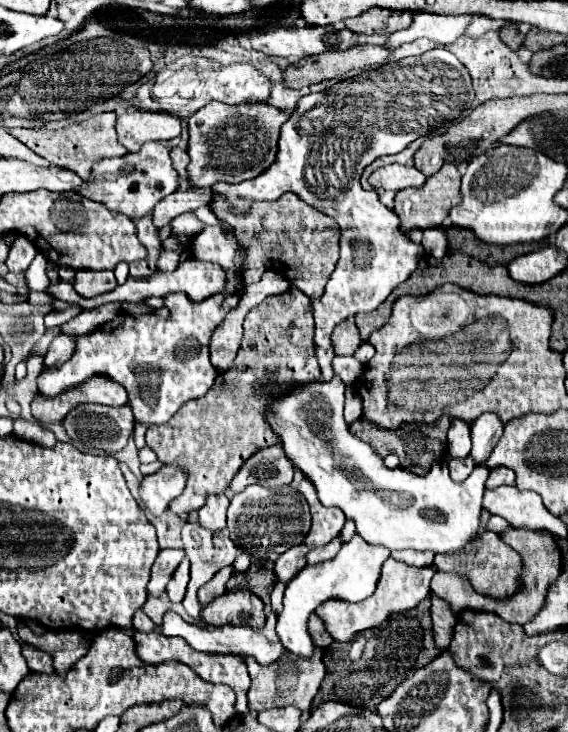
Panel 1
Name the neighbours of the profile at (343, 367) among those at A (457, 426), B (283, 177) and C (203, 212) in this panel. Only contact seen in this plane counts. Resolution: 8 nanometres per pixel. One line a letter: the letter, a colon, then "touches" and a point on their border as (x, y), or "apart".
A: apart
B: touches (331, 365)
C: apart

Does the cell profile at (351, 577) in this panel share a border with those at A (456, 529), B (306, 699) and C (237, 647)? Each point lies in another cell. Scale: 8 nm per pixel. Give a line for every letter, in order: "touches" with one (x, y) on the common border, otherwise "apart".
A: touches (372, 543)
B: touches (304, 657)
C: touches (278, 637)

